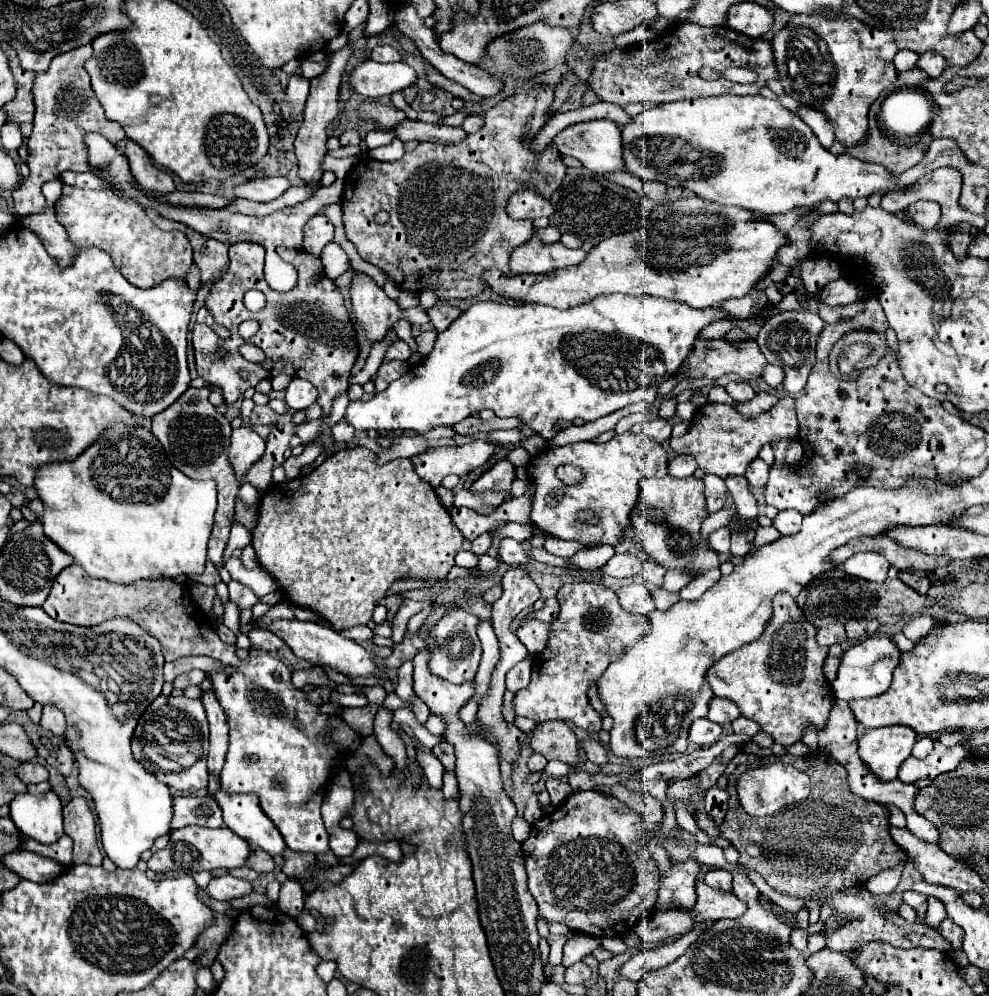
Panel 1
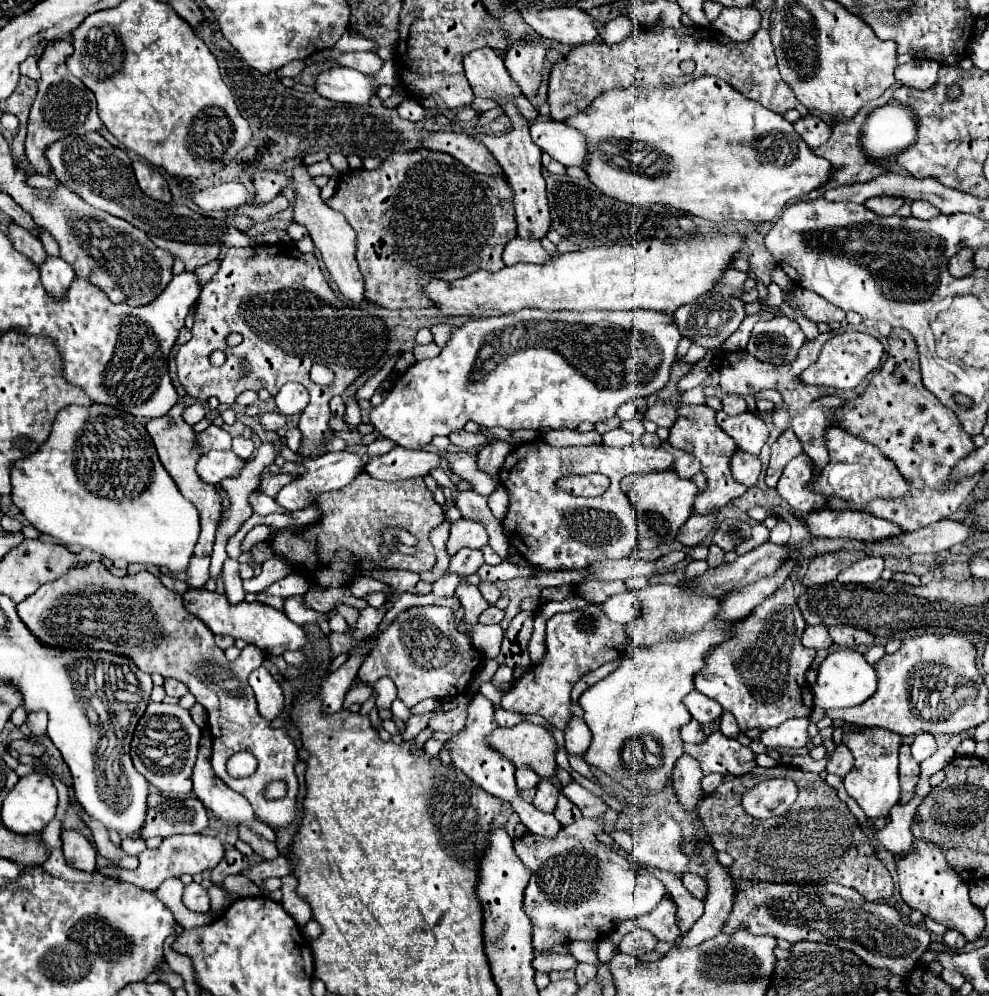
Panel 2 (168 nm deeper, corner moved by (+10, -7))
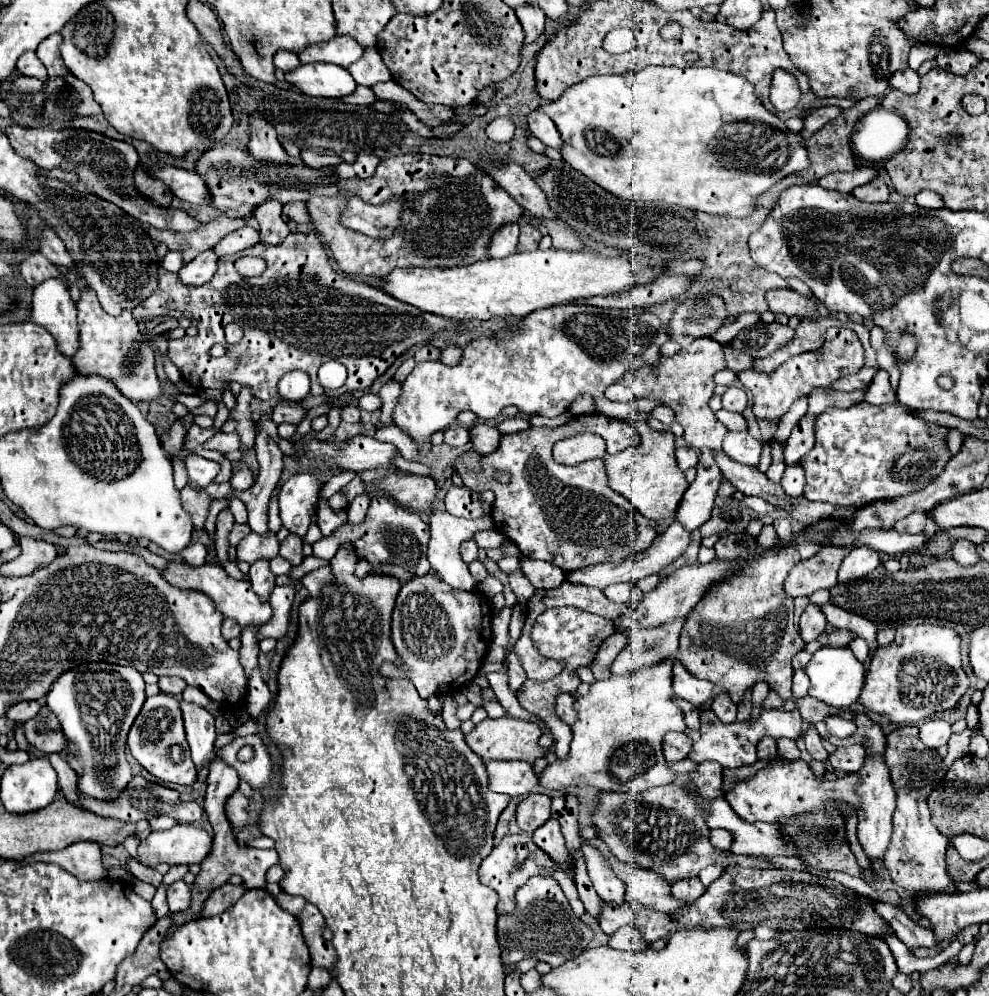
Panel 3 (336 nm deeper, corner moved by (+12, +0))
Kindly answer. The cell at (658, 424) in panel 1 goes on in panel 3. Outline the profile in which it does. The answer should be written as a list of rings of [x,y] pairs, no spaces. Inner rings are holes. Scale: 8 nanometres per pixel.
[[[625,418],[631,424],[635,424],[639,434],[639,446],[629,446],[625,452],[615,456],[605,456],[605,466],[609,474],[609,486],[615,492],[625,494],[631,504],[649,520],[667,520],[677,514],[677,506],[689,488],[683,472],[679,470],[675,462],[675,436],[671,432],[653,430],[645,420],[641,418]]]

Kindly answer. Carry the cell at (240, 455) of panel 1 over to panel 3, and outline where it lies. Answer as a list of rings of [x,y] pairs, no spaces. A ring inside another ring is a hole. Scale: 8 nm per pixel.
[[[189,454],[185,458],[185,464],[187,464],[187,472],[189,472],[189,480],[191,482],[197,482],[199,486],[207,486],[211,480],[215,480],[215,476],[219,474],[221,470],[221,464],[215,462],[215,460],[207,460],[199,454]]]

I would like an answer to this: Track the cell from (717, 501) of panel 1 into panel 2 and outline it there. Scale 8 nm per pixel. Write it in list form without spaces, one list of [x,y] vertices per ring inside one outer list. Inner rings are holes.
[[[709,513],[709,515],[693,515],[687,519],[687,523],[677,533],[677,541],[685,547],[695,547],[699,545],[713,529],[715,525],[715,517],[717,513]]]

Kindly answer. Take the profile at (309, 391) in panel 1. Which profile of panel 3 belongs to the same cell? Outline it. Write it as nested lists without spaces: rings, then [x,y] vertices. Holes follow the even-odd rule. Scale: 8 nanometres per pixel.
[[[301,370],[287,372],[279,380],[279,394],[285,400],[301,402],[309,394],[309,376],[305,372],[301,372]]]

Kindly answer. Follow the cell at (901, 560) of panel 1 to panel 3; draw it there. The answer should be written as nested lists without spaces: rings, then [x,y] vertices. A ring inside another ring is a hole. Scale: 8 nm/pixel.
[[[825,546],[813,558],[799,562],[785,580],[785,592],[791,598],[809,596],[819,588],[831,588],[837,584],[837,570],[849,550]]]

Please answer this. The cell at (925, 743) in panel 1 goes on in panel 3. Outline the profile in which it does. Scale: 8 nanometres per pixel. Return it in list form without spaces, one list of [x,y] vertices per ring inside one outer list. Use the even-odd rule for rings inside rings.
[[[941,718],[925,720],[925,722],[919,726],[919,738],[921,738],[921,742],[923,742],[927,748],[931,748],[931,750],[947,744],[949,736],[951,736],[951,724],[945,722],[945,720],[941,720]]]

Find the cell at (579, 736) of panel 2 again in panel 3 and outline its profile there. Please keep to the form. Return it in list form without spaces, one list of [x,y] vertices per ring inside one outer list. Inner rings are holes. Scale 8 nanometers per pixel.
[[[559,694],[557,696],[557,716],[569,726],[577,722],[577,712],[573,708],[573,702],[575,702],[575,698],[571,694]]]

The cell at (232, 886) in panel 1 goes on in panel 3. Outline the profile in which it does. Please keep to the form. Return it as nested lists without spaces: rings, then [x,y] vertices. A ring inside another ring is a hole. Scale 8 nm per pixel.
[[[183,880],[173,882],[167,888],[167,902],[169,902],[169,908],[171,908],[173,914],[189,910],[189,906],[191,906],[191,890],[189,890],[189,886]]]

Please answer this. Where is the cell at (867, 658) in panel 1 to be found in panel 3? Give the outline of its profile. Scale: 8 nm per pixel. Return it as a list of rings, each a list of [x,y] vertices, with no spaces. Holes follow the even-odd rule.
[[[823,646],[821,650],[817,650],[811,658],[811,662],[805,668],[805,674],[811,680],[809,686],[809,694],[829,706],[835,708],[849,708],[853,702],[857,702],[861,688],[863,688],[863,680],[865,680],[865,666],[855,658],[855,654],[851,652],[849,646]]]

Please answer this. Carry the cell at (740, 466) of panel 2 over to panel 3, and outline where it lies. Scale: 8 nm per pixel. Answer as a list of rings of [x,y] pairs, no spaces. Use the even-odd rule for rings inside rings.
[[[727,432],[725,440],[723,440],[723,452],[739,462],[739,464],[747,464],[747,466],[757,466],[759,458],[761,458],[761,442],[755,440],[749,432]]]

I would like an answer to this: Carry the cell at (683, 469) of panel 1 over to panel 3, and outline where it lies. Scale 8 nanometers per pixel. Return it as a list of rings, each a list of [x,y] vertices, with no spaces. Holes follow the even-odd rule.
[[[677,448],[677,464],[683,472],[697,466],[697,460],[699,460],[699,456],[693,448]]]

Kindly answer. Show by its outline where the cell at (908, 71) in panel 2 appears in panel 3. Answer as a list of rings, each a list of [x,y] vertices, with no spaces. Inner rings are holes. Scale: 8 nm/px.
[[[905,68],[901,72],[891,74],[889,84],[891,84],[891,88],[897,88],[905,94],[915,94],[919,90],[919,74],[911,68]]]

